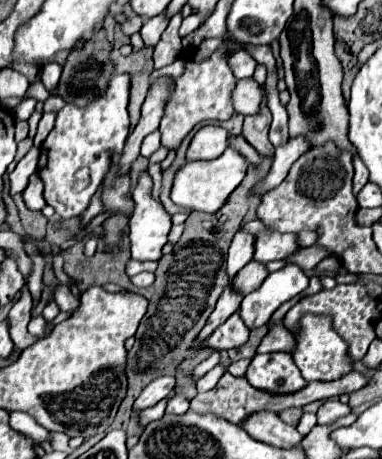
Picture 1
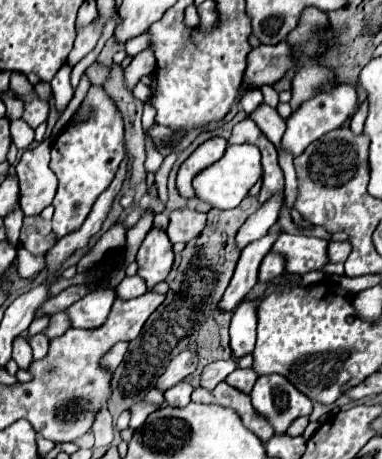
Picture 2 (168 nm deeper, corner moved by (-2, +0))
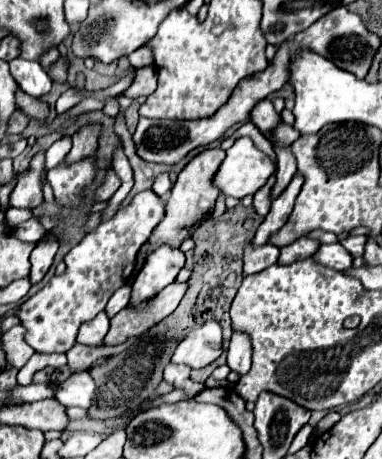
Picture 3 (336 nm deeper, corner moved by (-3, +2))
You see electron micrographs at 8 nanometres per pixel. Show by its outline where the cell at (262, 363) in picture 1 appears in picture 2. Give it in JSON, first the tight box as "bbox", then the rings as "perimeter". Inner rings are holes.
{"bbox":[251,374,313,434],"perimeter":[[[279,374],[257,378],[251,400],[259,416],[273,426],[275,434],[285,434],[293,420],[309,416],[313,410],[313,402]]]}

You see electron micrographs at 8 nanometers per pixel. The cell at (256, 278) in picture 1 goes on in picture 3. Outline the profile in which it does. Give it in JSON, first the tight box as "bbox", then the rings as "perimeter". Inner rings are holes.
{"bbox":[276,236,320,266],"perimeter":[[[306,236],[304,238],[298,238],[292,244],[280,248],[280,256],[278,256],[278,262],[276,264],[286,266],[286,264],[292,264],[292,262],[304,260],[304,258],[308,258],[312,254],[312,250],[316,250],[316,246],[320,246],[318,240],[310,240]]]}

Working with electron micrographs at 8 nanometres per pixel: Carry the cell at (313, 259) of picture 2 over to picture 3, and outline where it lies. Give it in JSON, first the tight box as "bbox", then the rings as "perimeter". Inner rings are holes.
{"bbox":[312,244,352,270],"perimeter":[[[320,244],[320,248],[312,254],[312,258],[322,264],[322,266],[328,266],[328,268],[334,268],[334,270],[346,270],[352,266],[352,256],[338,244]]]}

